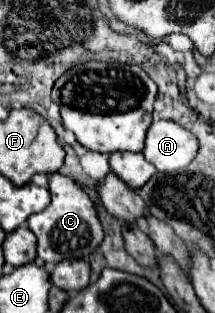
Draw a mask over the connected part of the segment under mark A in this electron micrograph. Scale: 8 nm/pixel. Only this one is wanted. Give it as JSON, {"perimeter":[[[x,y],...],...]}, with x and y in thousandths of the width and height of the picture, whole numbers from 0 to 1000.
{"perimeter":[[[726,383],[679,422],[660,492],[726,530],[735,550],[856,543],[921,486],[921,447],[800,383]]]}

